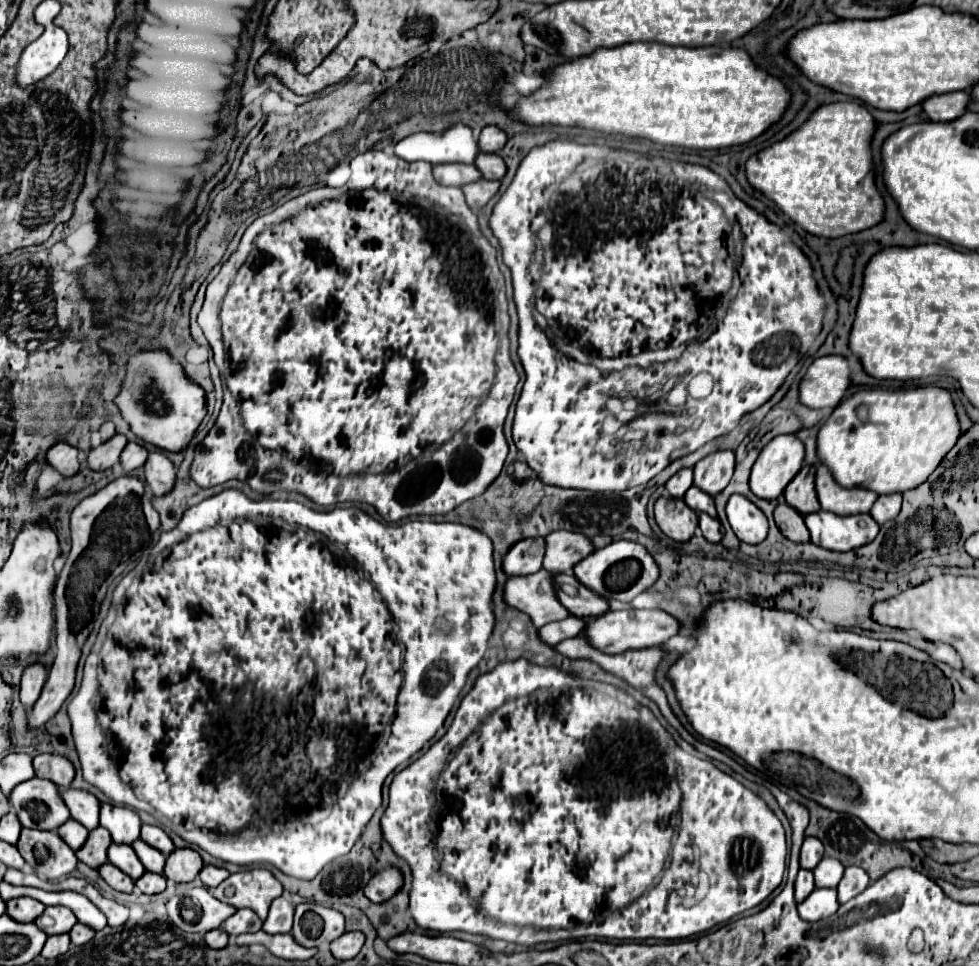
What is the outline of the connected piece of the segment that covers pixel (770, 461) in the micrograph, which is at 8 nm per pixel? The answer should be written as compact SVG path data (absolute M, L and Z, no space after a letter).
M778 435L760 451L752 475L750 489L760 499L778 499L786 485L800 471L804 461L804 443L796 435Z

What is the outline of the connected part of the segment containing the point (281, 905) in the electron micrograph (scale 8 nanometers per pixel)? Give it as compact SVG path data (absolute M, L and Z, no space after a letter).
M278 897L270 905L270 913L264 921L264 931L270 935L276 933L290 933L292 929L292 917L294 917L294 905L286 897Z

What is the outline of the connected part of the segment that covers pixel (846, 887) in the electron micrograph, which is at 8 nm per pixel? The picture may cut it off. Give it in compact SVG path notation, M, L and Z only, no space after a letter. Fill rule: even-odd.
M846 867L844 869L844 877L838 883L838 901L846 903L850 897L860 895L866 887L868 887L870 879L866 875L866 871L862 871L860 867Z

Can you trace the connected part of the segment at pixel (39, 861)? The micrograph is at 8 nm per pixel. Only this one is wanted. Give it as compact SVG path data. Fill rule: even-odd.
M22 829L16 843L20 855L44 879L60 879L76 869L74 851L56 835L56 831Z

